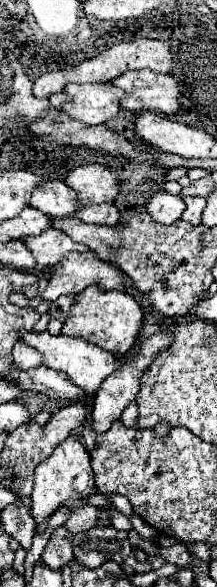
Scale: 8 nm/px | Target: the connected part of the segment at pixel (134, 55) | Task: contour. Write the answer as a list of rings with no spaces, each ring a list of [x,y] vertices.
[[[135,37],[129,41],[121,41],[117,45],[111,45],[107,51],[99,53],[97,57],[85,59],[83,63],[73,65],[69,69],[59,69],[59,71],[39,75],[33,81],[33,95],[49,97],[53,93],[61,93],[65,89],[65,85],[69,85],[69,83],[109,83],[129,69],[151,69],[157,73],[173,73],[173,67],[175,67],[175,61],[173,61],[173,49],[171,49],[169,41]]]

